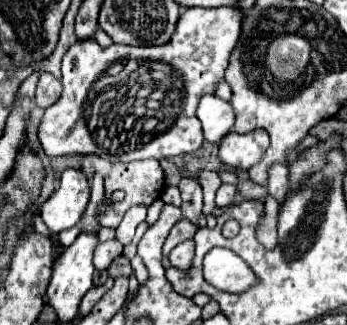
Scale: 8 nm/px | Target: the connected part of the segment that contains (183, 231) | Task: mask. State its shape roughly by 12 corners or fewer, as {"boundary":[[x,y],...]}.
{"boundary":[[188,218],[170,230],[162,254],[192,238],[196,228]]}

